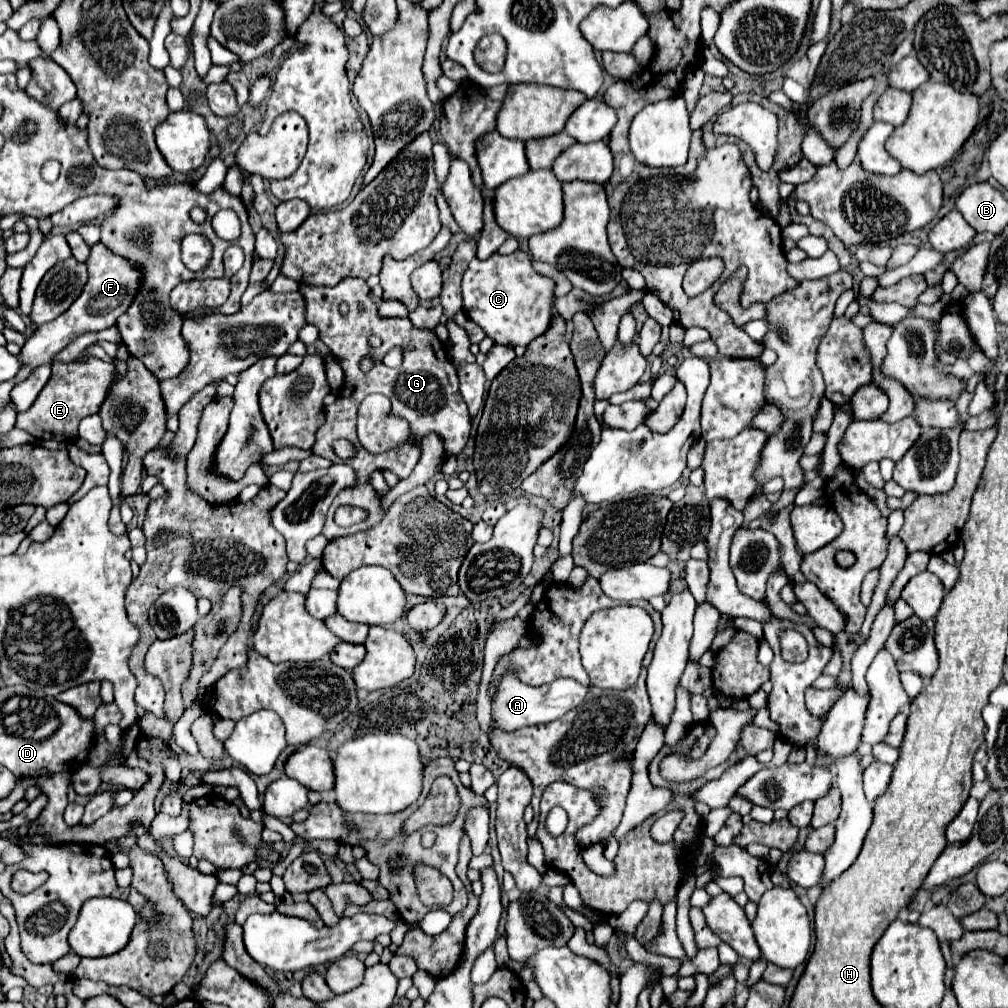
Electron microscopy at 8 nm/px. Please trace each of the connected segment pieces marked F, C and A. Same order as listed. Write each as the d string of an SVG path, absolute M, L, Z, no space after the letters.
M96 242L92 246L92 252L86 260L88 264L88 282L82 290L82 294L78 296L78 300L56 320L44 324L38 328L38 332L34 332L30 336L30 340L26 340L24 348L22 348L22 362L38 368L44 364L52 362L52 356L56 352L60 352L64 346L68 346L74 338L86 334L86 332L98 332L104 328L110 328L112 324L116 324L118 316L122 316L132 300L136 298L136 292L140 292L140 282L142 282L142 270L138 264L130 264L128 258L114 254L108 246L104 246L102 242Z
M516 250L510 256L496 252L486 260L474 258L462 280L466 316L474 320L496 344L528 346L536 336L546 332L554 306L552 292L554 282L540 276L532 268L530 256L522 250Z
M508 672L500 686L498 686L498 694L492 702L492 716L496 718L496 722L504 728L504 730L518 730L524 726L532 726L532 724L542 724L542 722L552 722L560 716L564 716L568 710L576 708L584 696L586 696L586 686L582 686L580 682L572 680L572 678L560 678L554 680L550 684L544 684L540 688L522 684L512 672Z

